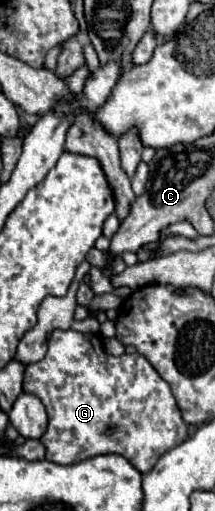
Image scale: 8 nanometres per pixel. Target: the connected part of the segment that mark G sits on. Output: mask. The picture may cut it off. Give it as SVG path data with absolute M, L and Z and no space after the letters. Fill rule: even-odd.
M73 329L53 331L47 355L25 367L23 391L39 397L47 409L49 427L41 437L41 443L47 447L47 459L53 463L67 465L115 453L131 461L137 471L147 473L165 451L187 439L187 423L181 417L169 383L165 383L153 365L139 353L123 353L119 357L109 355L103 349L99 335L85 335Z

